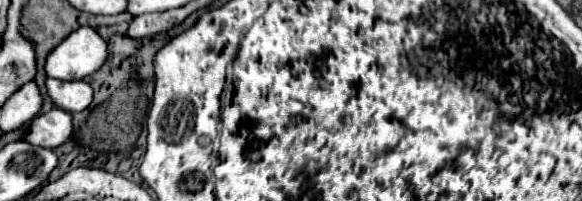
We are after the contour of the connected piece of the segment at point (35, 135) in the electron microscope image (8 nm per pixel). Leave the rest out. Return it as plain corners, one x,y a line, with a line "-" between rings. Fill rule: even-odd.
54,108
46,114
40,114
36,120
32,120
30,130
26,134
26,142
42,148
56,148
74,138
74,124
72,114
66,110

